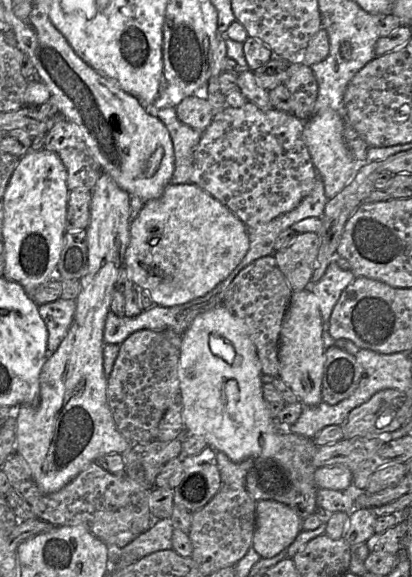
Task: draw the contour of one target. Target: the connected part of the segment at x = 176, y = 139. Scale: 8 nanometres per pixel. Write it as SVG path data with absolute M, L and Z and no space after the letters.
M174 107L160 109L157 118L168 129L173 143L175 168L170 183L190 183L194 152L200 142L202 132L182 123Z

